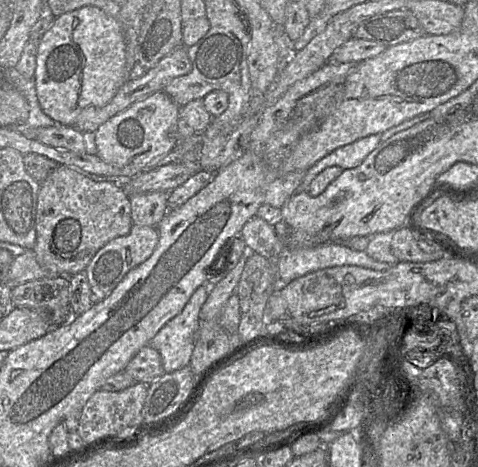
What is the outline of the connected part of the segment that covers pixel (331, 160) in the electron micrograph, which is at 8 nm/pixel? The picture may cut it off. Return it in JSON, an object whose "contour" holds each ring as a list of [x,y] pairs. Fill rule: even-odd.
{"contour":[[[374,134],[335,149],[305,172],[295,192],[307,192],[311,181],[328,167],[338,166],[342,170],[357,167],[380,143],[380,134]]]}

